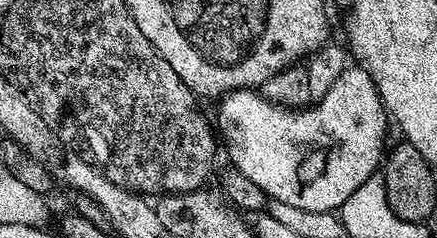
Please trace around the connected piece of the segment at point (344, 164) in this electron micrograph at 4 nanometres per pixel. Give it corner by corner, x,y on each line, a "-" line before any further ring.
357,66
346,67
340,74
340,78
336,78
336,82
332,82
332,90
328,90
324,94
324,98
317,100
313,106
295,108
293,110
283,108
281,104
273,104
272,101
266,100
261,94
254,90
231,92
221,97
219,104
222,105
218,108
218,124
216,120
216,128
220,133
220,140
226,143
226,152
230,155
229,163
240,174
244,174
244,178
248,178
248,182
254,182
256,186
260,186
260,190
265,192
270,200
288,202
288,206
300,206
300,210
334,212
335,210
341,209
342,204
348,202
350,195
355,192
361,184
368,182
368,178
375,175
383,163
384,149
387,147
386,124
388,125
388,117
386,115
386,107
382,104
382,99
376,90
376,86
372,82
372,78
363,68

